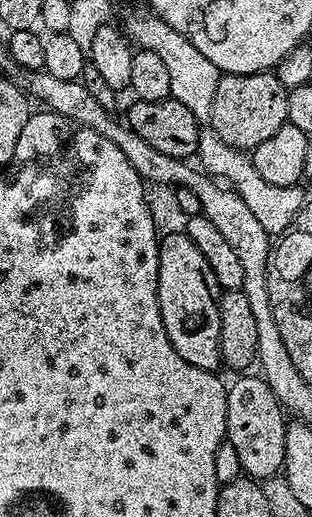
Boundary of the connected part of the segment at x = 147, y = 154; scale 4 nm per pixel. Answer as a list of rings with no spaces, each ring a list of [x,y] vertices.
[[[28,70],[22,76],[24,77],[21,78],[23,89],[36,103],[38,103],[37,101],[43,102],[39,104],[55,114],[65,116],[85,128],[93,128],[93,132],[105,136],[105,140],[113,140],[113,144],[117,144],[117,148],[121,148],[121,152],[125,152],[129,164],[133,164],[133,168],[144,183],[156,182],[159,186],[171,186],[170,188],[184,186],[197,192],[203,209],[202,217],[208,218],[217,227],[217,232],[221,232],[225,242],[236,253],[237,260],[241,260],[241,289],[248,297],[249,308],[252,309],[253,318],[257,323],[259,344],[261,346],[276,345],[279,333],[274,323],[268,290],[268,260],[271,257],[273,242],[270,234],[265,232],[265,228],[258,221],[257,216],[246,206],[245,200],[242,200],[238,193],[224,185],[222,181],[216,180],[212,175],[196,168],[190,161],[165,156],[165,152],[157,152],[157,148],[145,144],[145,140],[141,140],[141,136],[137,136],[137,132],[133,132],[130,126],[124,124],[120,119],[119,123],[117,119],[113,118],[115,116],[110,111],[101,108],[101,104],[89,93],[89,88],[85,88],[82,80],[57,80],[57,76],[43,70]]]

